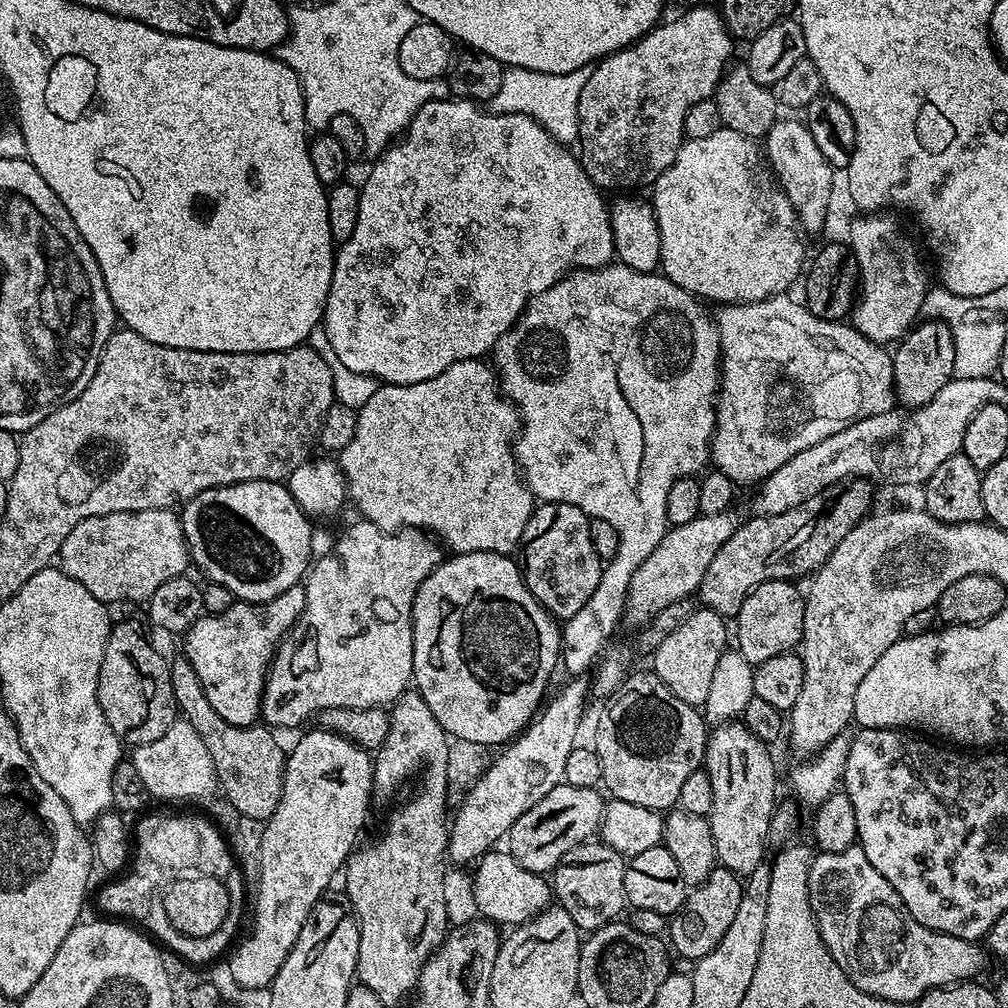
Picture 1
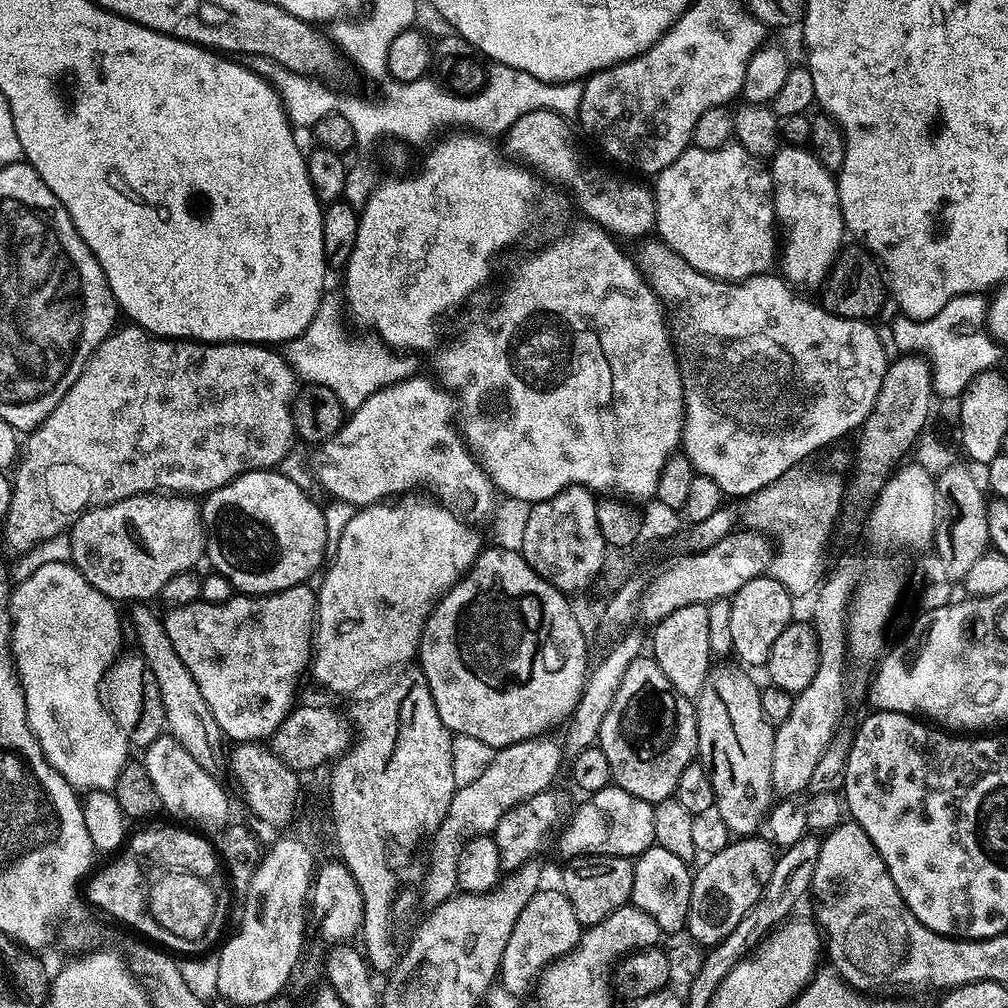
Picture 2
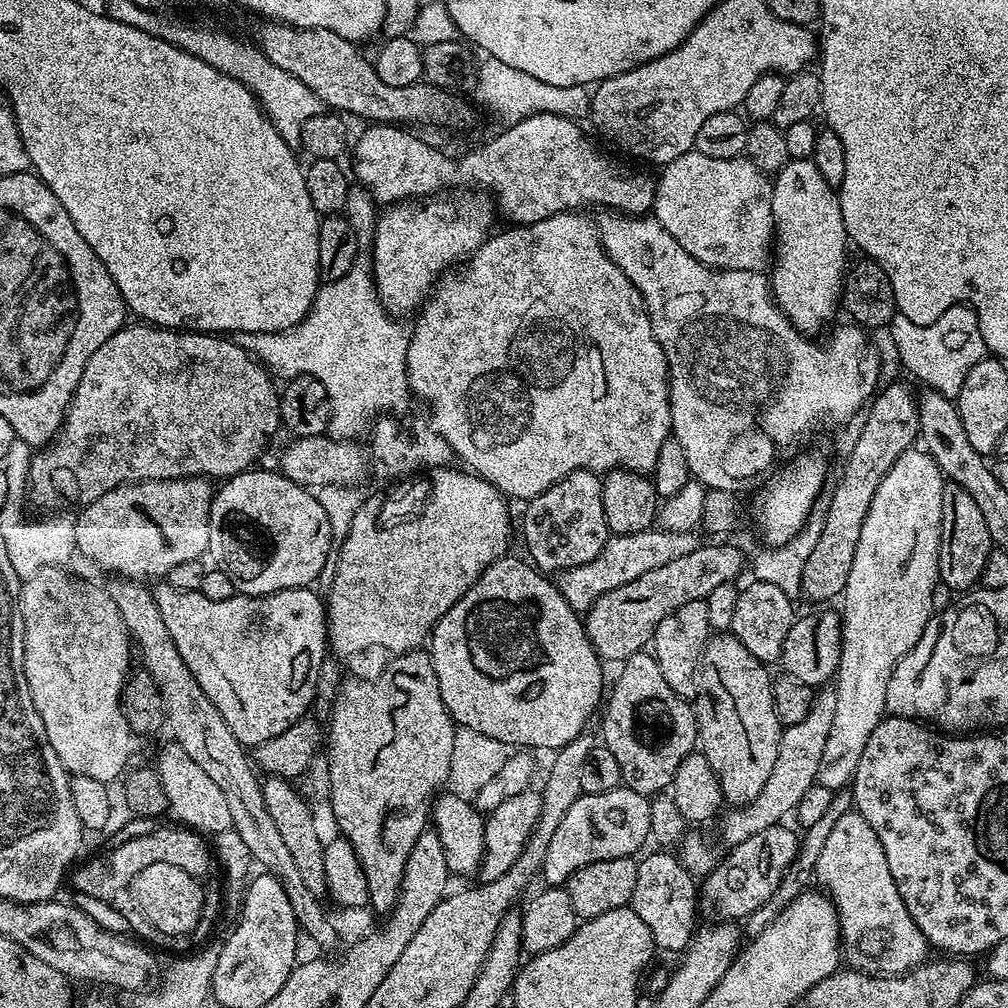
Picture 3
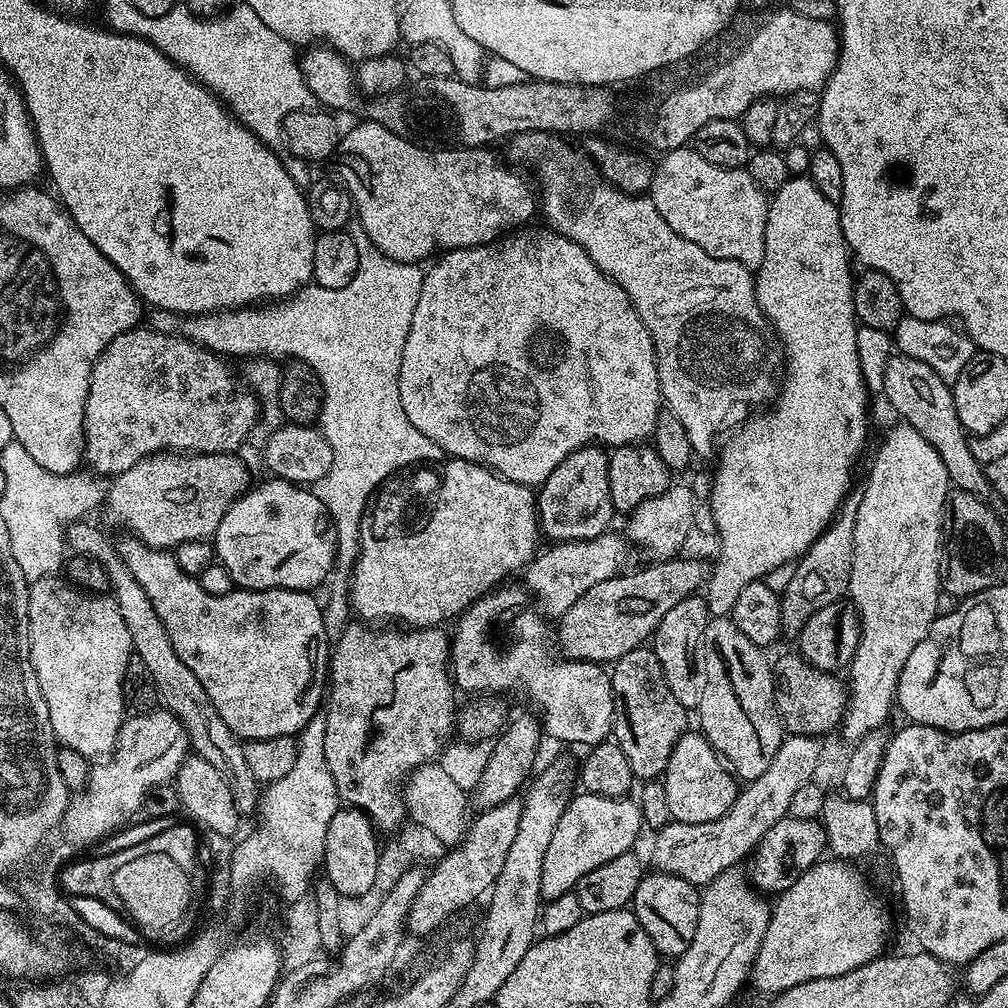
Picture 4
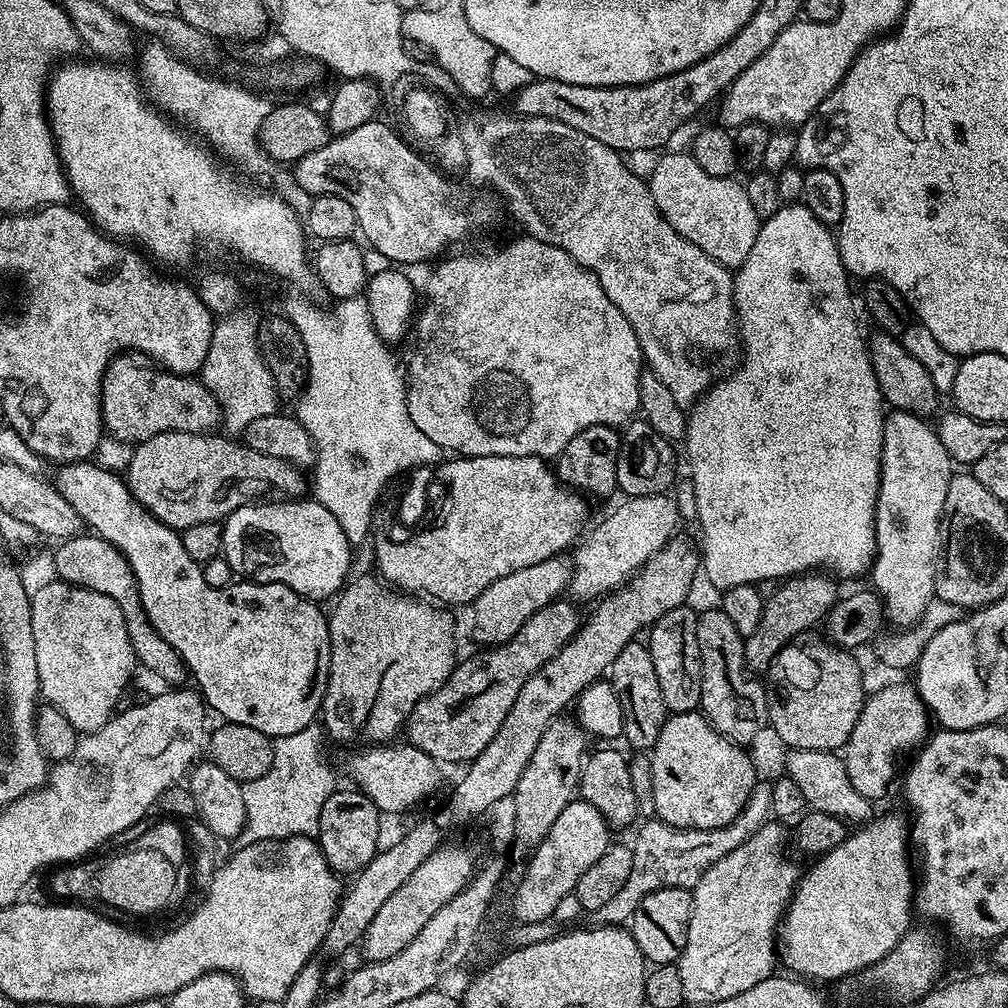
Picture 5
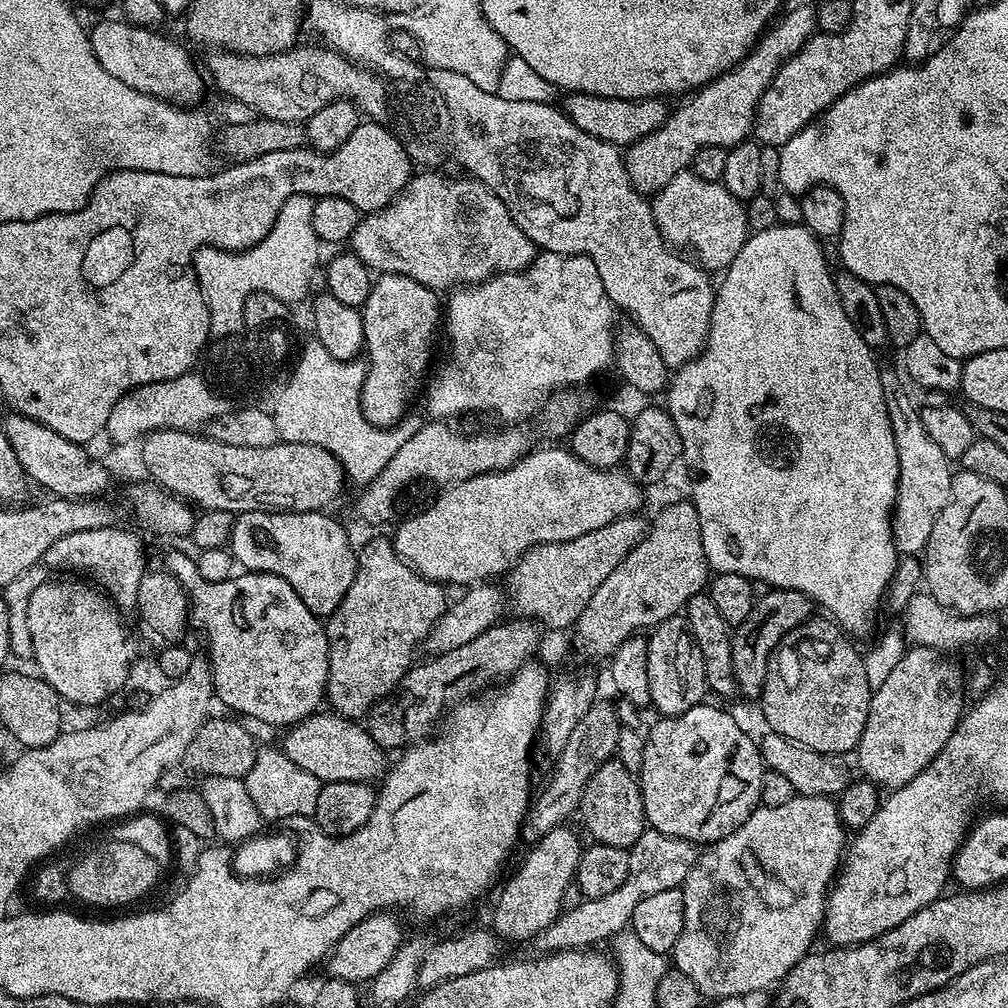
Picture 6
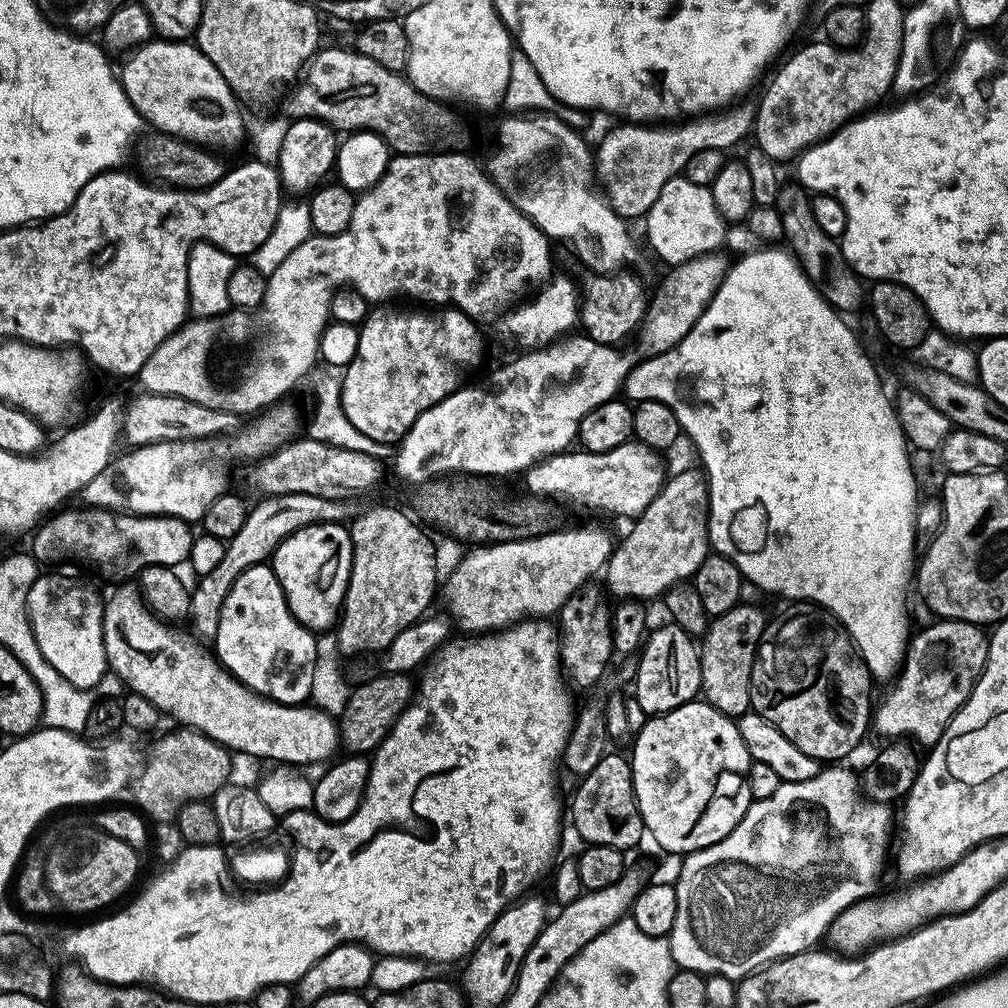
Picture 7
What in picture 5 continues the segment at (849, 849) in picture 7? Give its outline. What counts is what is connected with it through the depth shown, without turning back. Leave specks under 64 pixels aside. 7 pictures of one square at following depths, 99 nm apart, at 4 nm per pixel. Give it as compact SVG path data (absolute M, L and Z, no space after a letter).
M775 823L764 824L736 850L730 850L726 858L714 862L714 866L710 866L710 870L706 870L695 888L691 889L690 930L678 961L682 990L689 1005L707 1006L710 1002L722 1002L722 998L734 998L734 994L742 994L742 990L758 986L758 982L773 975L775 968L772 967L777 967L780 921L802 872L790 861L784 860L784 832L779 828L781 825Z

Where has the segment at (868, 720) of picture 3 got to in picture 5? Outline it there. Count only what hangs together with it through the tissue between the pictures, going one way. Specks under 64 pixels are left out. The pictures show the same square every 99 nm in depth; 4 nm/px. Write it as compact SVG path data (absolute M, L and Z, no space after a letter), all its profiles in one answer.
M891 409L886 415L883 424L883 448L882 458L880 459L880 482L879 490L876 493L876 512L875 512L875 536L876 536L876 556L870 569L872 576L871 585L878 595L878 600L884 603L884 616L897 629L909 629L924 620L928 611L928 603L933 603L936 587L936 561L939 555L940 539L940 518L943 516L946 493L949 490L949 482L954 475L954 462L946 454L946 448L942 446L935 429L923 421L917 413Z

